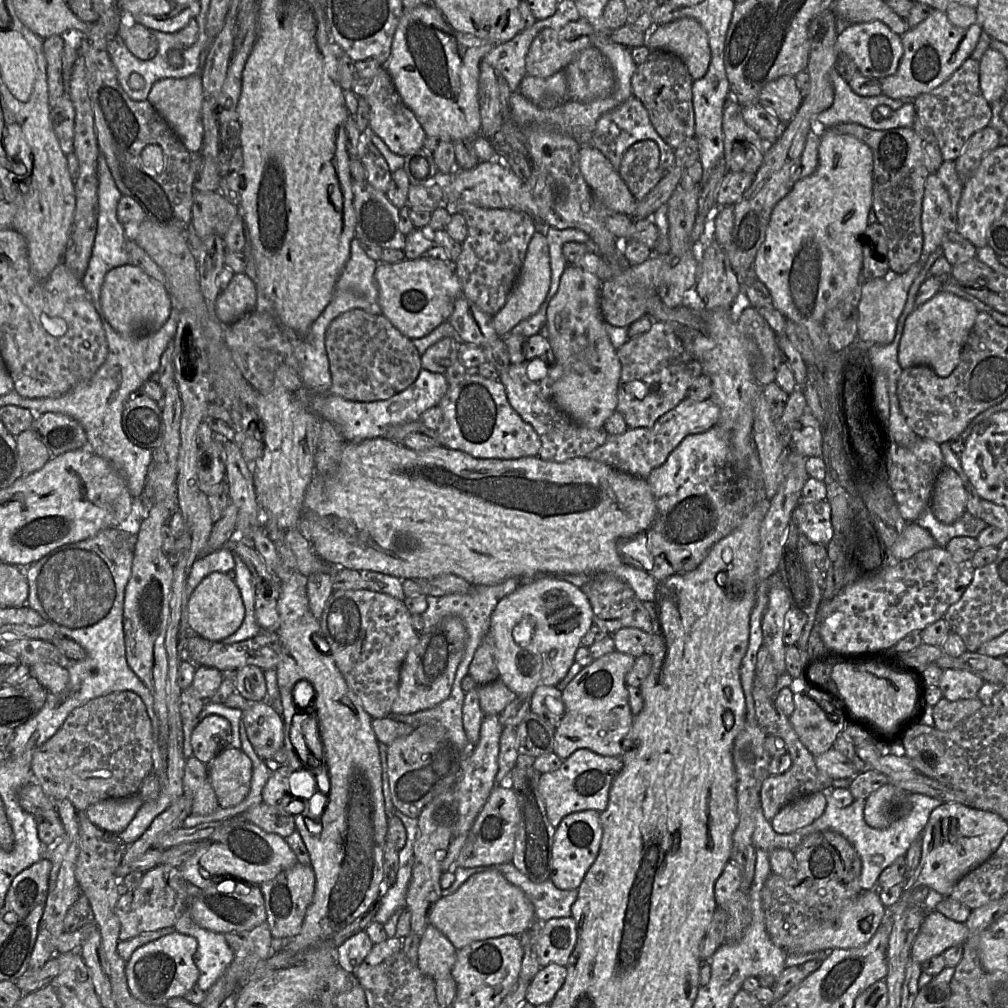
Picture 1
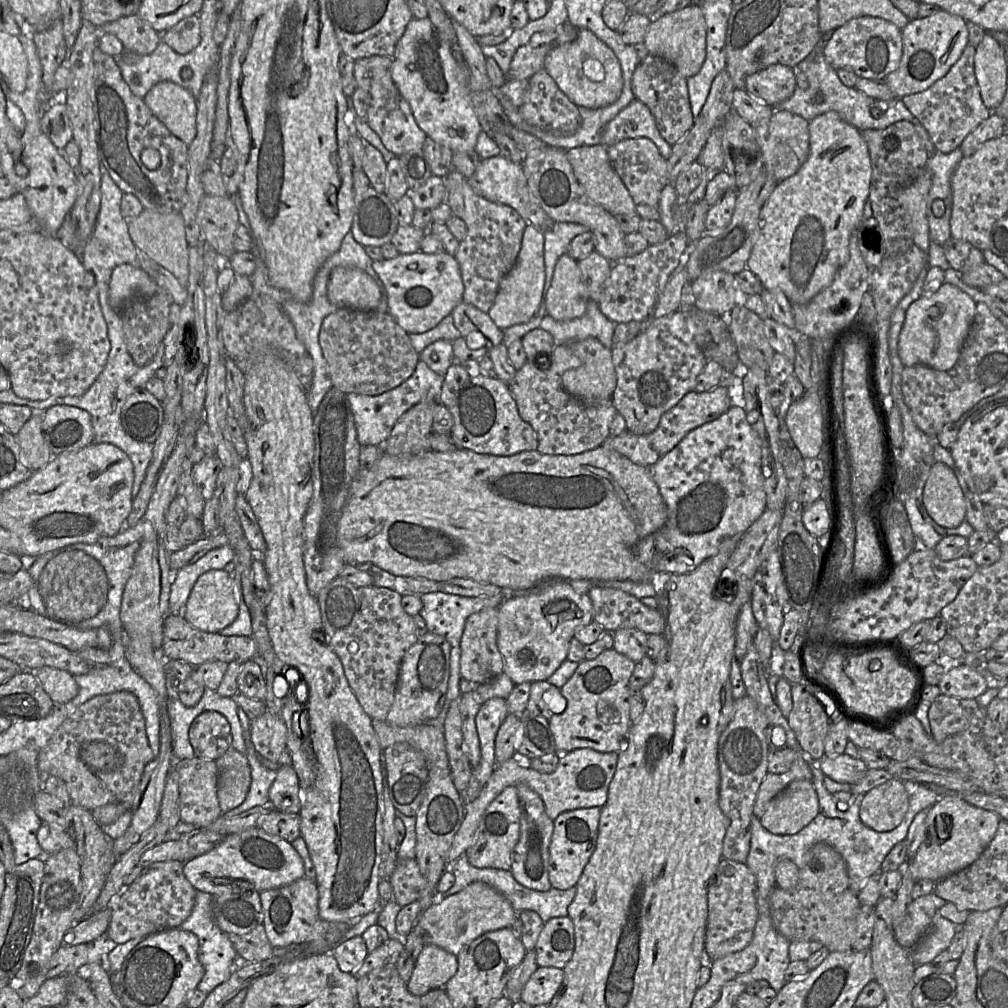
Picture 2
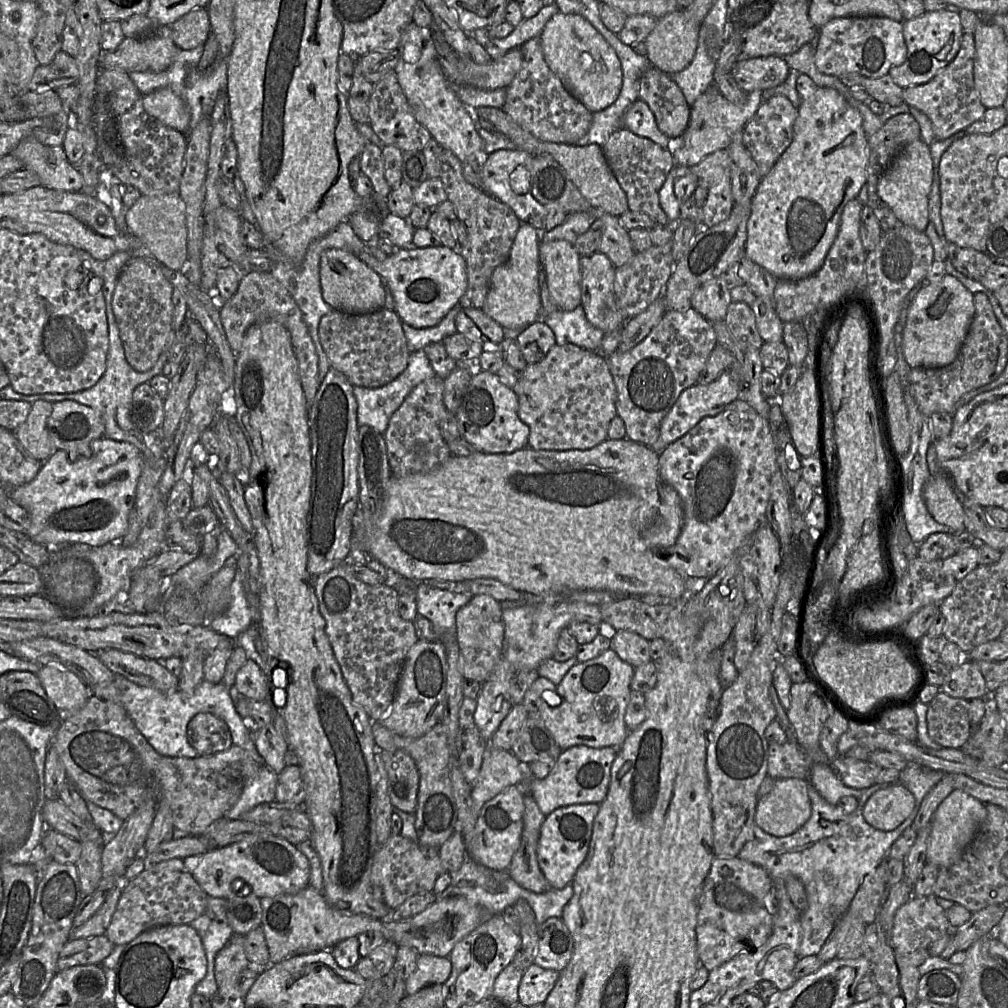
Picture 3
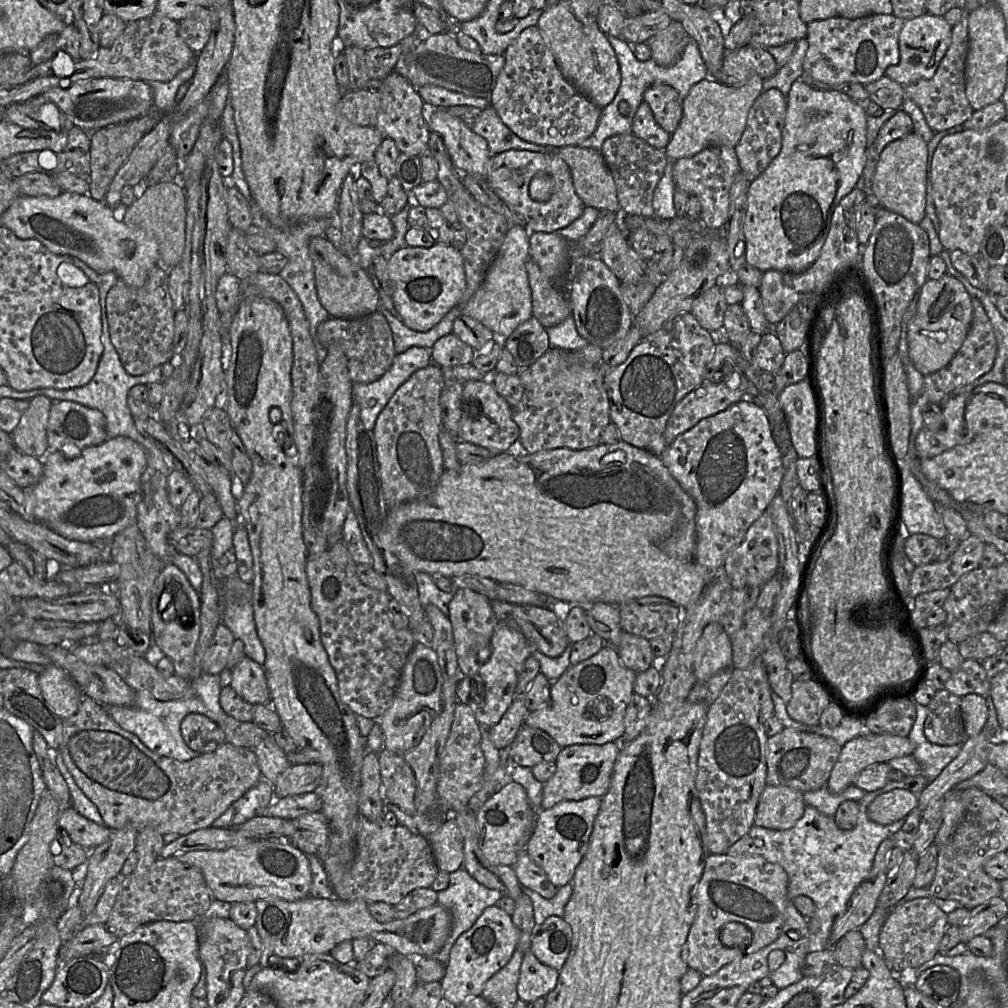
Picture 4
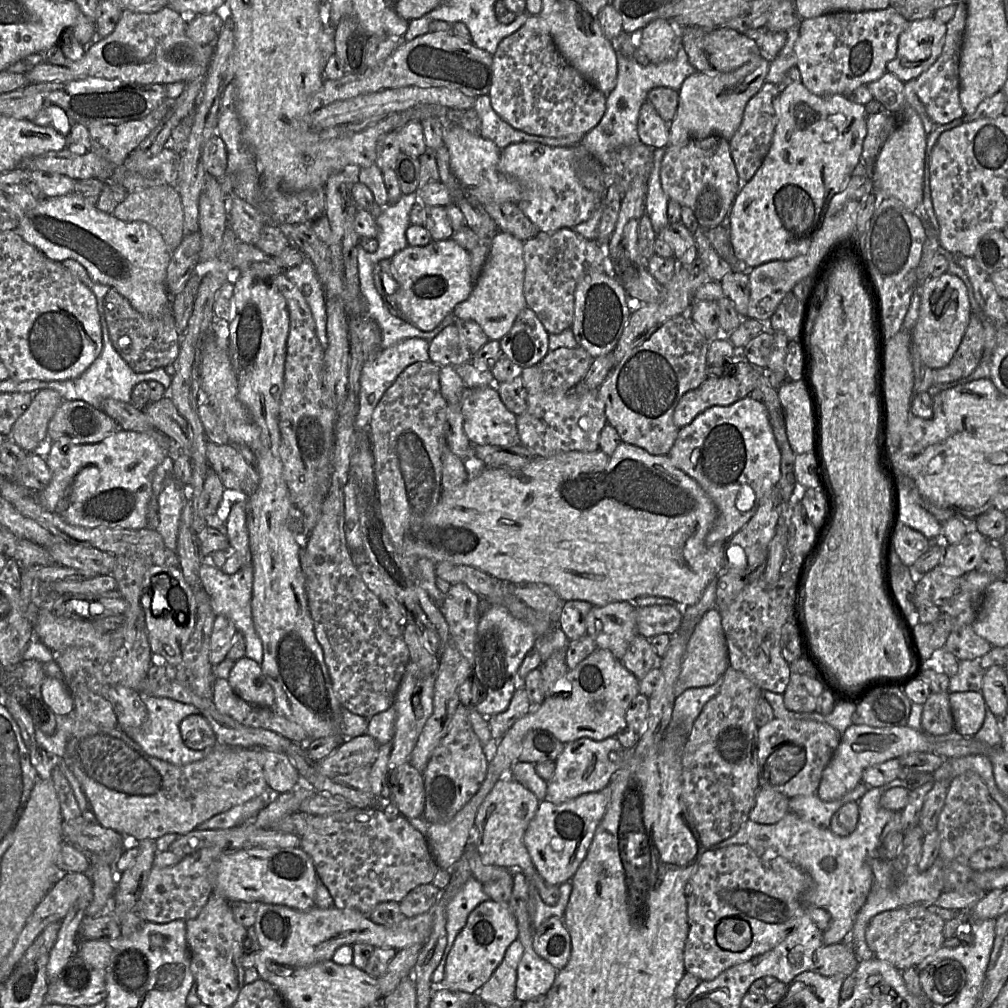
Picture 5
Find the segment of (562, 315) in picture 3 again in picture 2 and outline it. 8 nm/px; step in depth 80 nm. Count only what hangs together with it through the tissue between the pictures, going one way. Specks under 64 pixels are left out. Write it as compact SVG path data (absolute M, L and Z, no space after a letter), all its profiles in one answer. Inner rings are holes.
M589 300L585 313L572 320L558 321L545 315L540 327L554 338L555 346L569 344L587 338L598 339L608 349L613 349L616 323L602 314L599 304Z

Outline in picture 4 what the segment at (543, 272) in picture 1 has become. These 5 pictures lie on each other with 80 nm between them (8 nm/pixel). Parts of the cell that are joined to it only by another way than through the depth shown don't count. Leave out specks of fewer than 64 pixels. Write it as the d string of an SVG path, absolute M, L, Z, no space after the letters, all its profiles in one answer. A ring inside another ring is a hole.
M510 227L482 285L468 302L461 305L462 314L482 323L497 338L507 338L518 325L533 316L532 295L526 270L526 262L530 257L530 234L526 227Z

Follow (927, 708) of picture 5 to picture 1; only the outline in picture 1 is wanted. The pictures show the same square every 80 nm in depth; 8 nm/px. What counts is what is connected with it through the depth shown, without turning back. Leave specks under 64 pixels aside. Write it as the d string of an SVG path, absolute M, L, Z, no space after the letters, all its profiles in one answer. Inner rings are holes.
M943 697L933 706L934 727L940 731L950 731L982 707L984 704L978 697L957 701Z

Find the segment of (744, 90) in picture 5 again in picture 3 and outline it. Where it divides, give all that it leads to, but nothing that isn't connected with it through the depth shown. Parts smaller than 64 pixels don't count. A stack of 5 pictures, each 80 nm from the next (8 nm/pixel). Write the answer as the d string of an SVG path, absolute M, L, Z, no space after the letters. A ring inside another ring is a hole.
M715 85L709 86L690 106L690 119L683 135L672 140L674 167L692 167L716 151L727 150L734 135L742 132L762 103L761 92L760 90L749 92L746 102L736 105L728 101Z

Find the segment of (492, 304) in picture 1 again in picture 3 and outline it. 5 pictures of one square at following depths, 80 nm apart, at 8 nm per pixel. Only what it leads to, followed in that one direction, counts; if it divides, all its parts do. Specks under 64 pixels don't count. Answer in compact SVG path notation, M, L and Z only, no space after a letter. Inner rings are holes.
M442 149L441 165L440 179L447 200L453 204L457 218L464 222L467 229L467 238L457 249L465 261L467 289L457 306L482 309L490 288L492 273L508 260L521 222L508 205L465 180L462 162L450 150Z

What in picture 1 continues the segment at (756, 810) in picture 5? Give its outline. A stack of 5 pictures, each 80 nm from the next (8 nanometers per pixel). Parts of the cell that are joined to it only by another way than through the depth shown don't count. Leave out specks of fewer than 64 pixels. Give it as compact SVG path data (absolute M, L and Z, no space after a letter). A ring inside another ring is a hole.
M822 792L802 796L785 805L771 820L771 826L780 834L793 833L819 818L826 805Z

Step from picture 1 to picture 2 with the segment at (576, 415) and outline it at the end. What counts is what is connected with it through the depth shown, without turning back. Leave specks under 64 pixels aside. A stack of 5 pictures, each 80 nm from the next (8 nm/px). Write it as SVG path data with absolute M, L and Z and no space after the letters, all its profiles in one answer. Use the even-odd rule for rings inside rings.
M565 253L557 260L546 298L547 314L558 321L581 317L590 296L578 261ZM596 338L569 343L573 353L581 360L577 368L567 370L562 376L563 388L587 405L597 405L611 400L617 384L617 375L612 361L612 349L605 347Z

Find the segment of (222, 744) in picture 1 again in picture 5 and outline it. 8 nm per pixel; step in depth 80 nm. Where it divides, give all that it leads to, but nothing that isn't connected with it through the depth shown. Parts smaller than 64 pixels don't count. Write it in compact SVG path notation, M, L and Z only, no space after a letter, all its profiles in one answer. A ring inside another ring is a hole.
M200 714L185 717L179 725L184 744L193 750L211 750L217 737L208 720Z

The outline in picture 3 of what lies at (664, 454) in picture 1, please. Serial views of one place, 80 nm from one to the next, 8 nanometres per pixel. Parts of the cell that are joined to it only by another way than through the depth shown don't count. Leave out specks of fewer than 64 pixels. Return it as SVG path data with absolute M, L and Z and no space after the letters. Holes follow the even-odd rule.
M730 369L722 373L716 381L710 384L702 385L696 383L685 389L663 418L659 437L650 448L657 454L661 453L670 444L688 433L702 419L718 415L730 403L741 399L740 396L740 376L738 377L734 372L730 372Z

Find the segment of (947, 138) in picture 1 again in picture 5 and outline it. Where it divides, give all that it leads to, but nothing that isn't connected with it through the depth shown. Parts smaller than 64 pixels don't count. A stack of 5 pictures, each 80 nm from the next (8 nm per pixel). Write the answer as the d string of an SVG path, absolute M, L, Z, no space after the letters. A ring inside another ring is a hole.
M963 1L956 4L954 16L946 23L945 40L939 57L926 71L915 79L915 92L923 103L927 115L935 125L947 124L965 115L959 98L959 61L966 17L966 3Z

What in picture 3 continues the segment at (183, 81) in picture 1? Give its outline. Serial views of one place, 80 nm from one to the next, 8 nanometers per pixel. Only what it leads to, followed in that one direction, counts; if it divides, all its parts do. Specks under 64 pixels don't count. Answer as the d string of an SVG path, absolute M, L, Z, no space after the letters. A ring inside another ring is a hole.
M169 88L155 90L143 95L145 112L182 134L190 129L190 111L185 102Z

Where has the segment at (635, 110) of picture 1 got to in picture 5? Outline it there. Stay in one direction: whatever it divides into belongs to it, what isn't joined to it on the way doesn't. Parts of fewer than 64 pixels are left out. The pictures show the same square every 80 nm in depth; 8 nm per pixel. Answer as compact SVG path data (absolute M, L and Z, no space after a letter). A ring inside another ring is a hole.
M648 100L640 108L637 132L641 142L648 147L665 149L668 146L669 124L659 116Z

